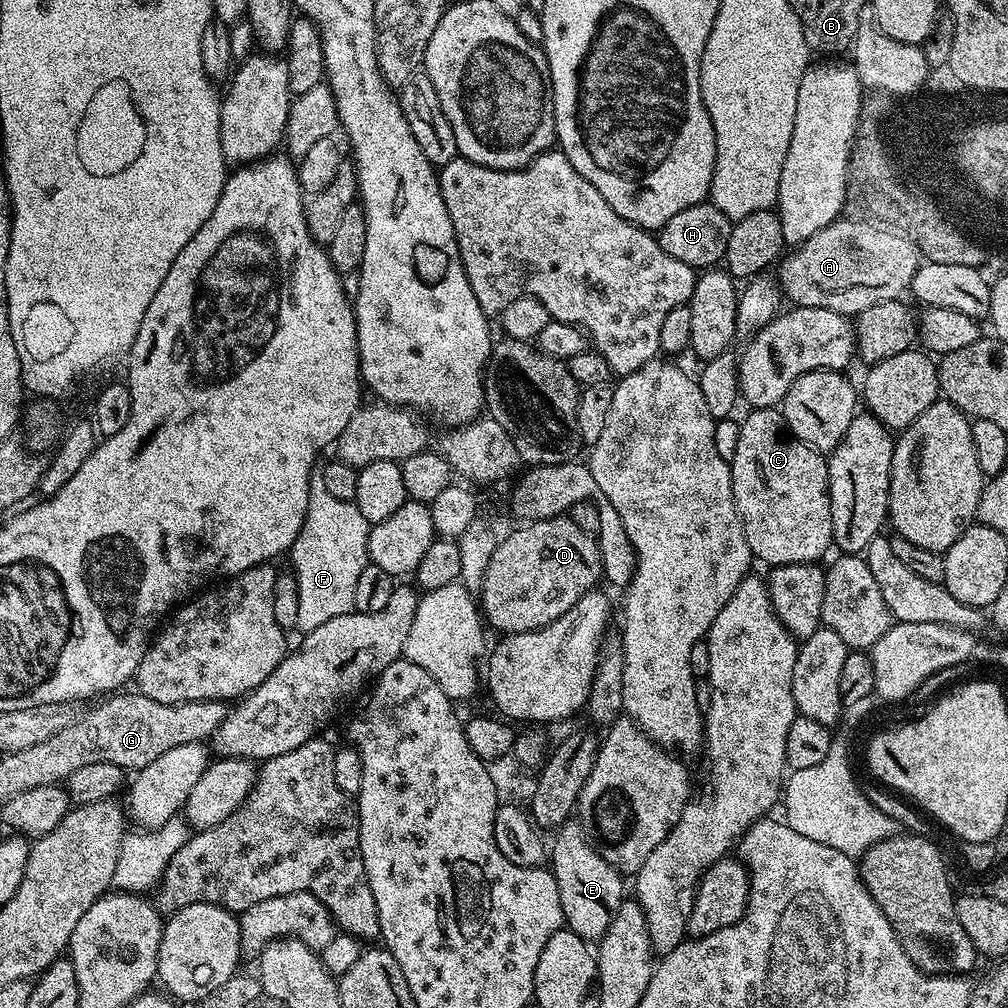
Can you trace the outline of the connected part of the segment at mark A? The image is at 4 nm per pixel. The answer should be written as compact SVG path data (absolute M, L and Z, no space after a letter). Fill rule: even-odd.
M841 218L789 251L779 268L778 283L795 307L825 308L855 318L870 306L901 299L911 289L915 253L911 245L886 236L875 223Z

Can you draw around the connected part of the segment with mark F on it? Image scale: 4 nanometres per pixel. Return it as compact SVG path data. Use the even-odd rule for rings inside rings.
M322 467L312 468L308 483L307 510L302 530L292 544L292 574L298 586L297 629L310 633L330 618L355 609L354 593L358 577L369 563L369 522L353 501L331 497L323 483Z

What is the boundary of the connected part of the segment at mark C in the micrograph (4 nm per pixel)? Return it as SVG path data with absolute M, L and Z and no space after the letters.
M752 408L745 420L739 421L740 433L738 434L738 450L734 450L734 458L730 462L732 470L732 493L736 503L736 512L744 524L746 542L750 546L753 557L757 561L765 560L768 566L777 564L815 564L821 558L820 555L829 547L833 547L832 539L832 515L830 514L830 494L828 493L828 462L821 453L808 444L797 440L795 436L786 431L783 411L776 408Z

